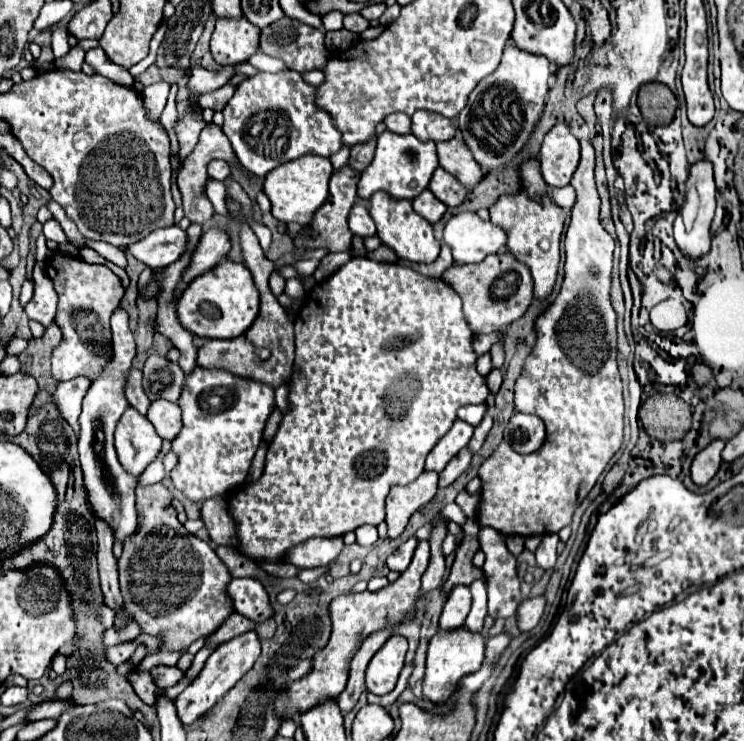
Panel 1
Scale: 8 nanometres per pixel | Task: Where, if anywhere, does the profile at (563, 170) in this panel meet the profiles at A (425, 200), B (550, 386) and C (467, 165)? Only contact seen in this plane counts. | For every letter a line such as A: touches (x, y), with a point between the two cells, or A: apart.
A: apart
B: touches (578, 161)
C: apart

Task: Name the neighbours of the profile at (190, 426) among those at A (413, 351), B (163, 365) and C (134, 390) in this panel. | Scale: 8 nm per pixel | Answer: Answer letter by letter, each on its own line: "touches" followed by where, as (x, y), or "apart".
A: touches (235, 487)
B: touches (182, 387)
C: apart

